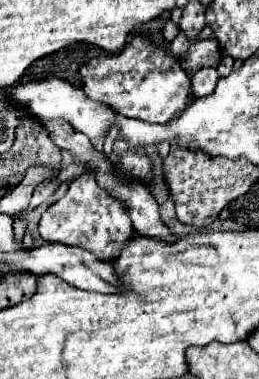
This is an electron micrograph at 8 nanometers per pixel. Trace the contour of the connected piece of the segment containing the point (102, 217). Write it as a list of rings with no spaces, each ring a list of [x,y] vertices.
[[[86,173],[76,177],[70,183],[66,195],[42,213],[40,235],[46,241],[76,245],[98,255],[98,259],[102,261],[110,261],[114,259],[114,255],[118,255],[122,243],[126,243],[126,239],[134,235],[134,227],[124,211],[124,205],[110,197],[106,191],[98,189],[98,185],[94,183],[94,175]]]

